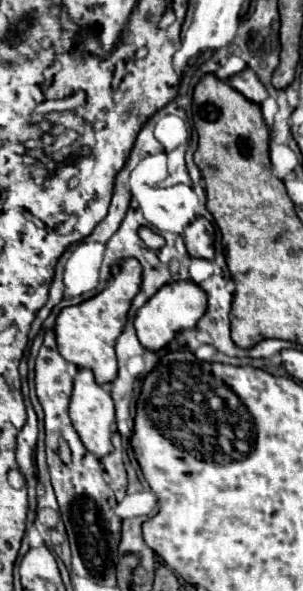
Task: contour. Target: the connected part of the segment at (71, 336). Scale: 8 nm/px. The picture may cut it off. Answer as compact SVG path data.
M127 258L119 270L117 276L107 284L107 288L93 298L67 306L57 316L57 346L61 356L67 362L73 362L79 368L89 368L95 374L97 384L113 382L117 376L117 358L115 358L115 340L123 332L123 326L127 322L127 312L131 306L133 296L139 292L141 286L141 264L135 258Z

